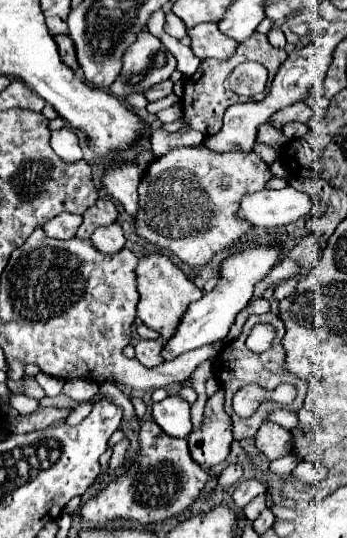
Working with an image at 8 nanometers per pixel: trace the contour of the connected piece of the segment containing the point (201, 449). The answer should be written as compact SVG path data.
M218 389L206 405L204 425L200 431L192 431L188 435L188 447L192 459L208 469L222 463L232 445L232 421L224 411L224 393Z

